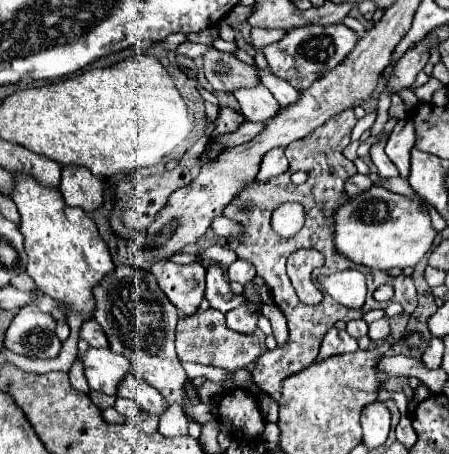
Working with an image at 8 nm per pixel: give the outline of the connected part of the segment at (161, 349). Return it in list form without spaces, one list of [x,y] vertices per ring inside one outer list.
[[[122,265],[104,277],[104,281],[94,289],[94,297],[96,297],[94,319],[104,329],[110,341],[110,349],[114,353],[122,353],[124,357],[128,357],[132,373],[142,377],[154,389],[158,389],[162,397],[168,401],[168,405],[174,403],[182,405],[182,411],[194,423],[216,421],[218,415],[214,405],[188,403],[184,389],[184,379],[188,377],[174,349],[174,329],[178,323],[178,311],[158,287],[156,277],[148,271],[138,271],[130,265]]]

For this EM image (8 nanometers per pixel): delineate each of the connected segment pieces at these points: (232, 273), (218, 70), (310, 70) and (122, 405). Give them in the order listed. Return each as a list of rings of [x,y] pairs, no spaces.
[[[236,259],[230,267],[228,267],[228,277],[230,281],[238,281],[240,285],[252,281],[256,277],[256,269],[252,263],[244,261],[244,259]]]
[[[210,49],[204,53],[204,75],[214,91],[236,91],[242,87],[260,85],[258,71],[254,65],[246,65],[232,53]]]
[[[304,25],[290,29],[278,43],[270,43],[262,51],[274,75],[290,81],[296,89],[304,91],[308,89],[308,85],[316,81],[316,77],[322,77],[326,71],[340,65],[340,61],[350,53],[354,45],[356,45],[356,35],[346,25],[328,25],[328,27]]]
[[[118,397],[114,409],[120,411],[122,415],[126,415],[128,419],[134,419],[134,417],[140,415],[140,405],[138,405],[136,401],[132,401],[132,399],[122,399],[122,397]]]

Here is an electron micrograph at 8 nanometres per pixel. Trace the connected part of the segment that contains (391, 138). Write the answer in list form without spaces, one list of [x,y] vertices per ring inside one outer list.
[[[400,119],[394,125],[394,129],[390,131],[390,135],[388,135],[388,141],[386,141],[384,151],[390,157],[390,161],[398,167],[400,177],[408,177],[406,159],[410,157],[410,151],[414,147],[414,141],[416,141],[414,125],[412,125],[412,121],[406,121],[406,119]]]

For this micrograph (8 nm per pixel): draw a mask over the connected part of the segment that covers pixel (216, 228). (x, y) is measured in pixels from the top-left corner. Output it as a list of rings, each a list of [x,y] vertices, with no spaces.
[[[224,215],[214,217],[210,229],[212,229],[216,235],[220,235],[220,237],[226,237],[226,235],[240,235],[240,233],[242,233],[242,225],[236,225],[236,221],[228,221]]]

